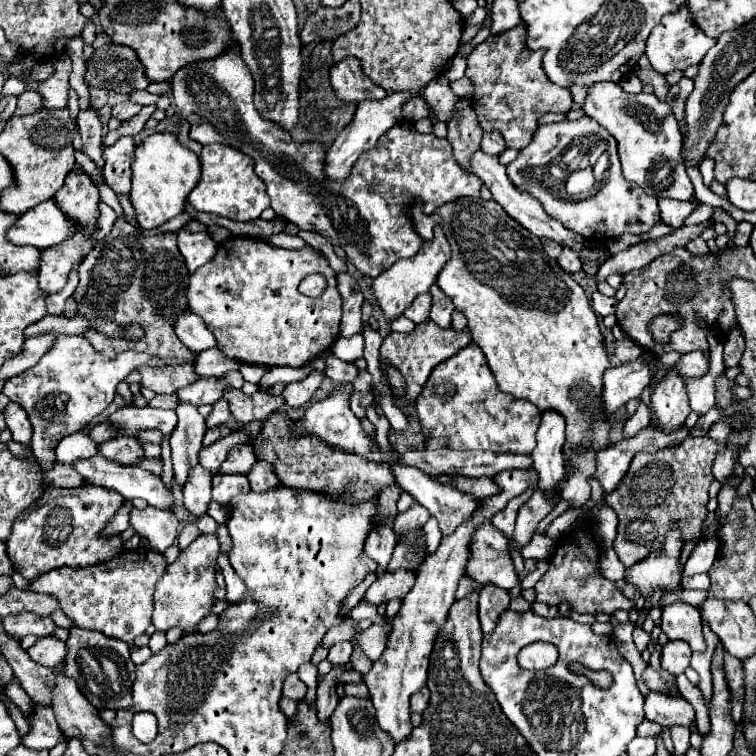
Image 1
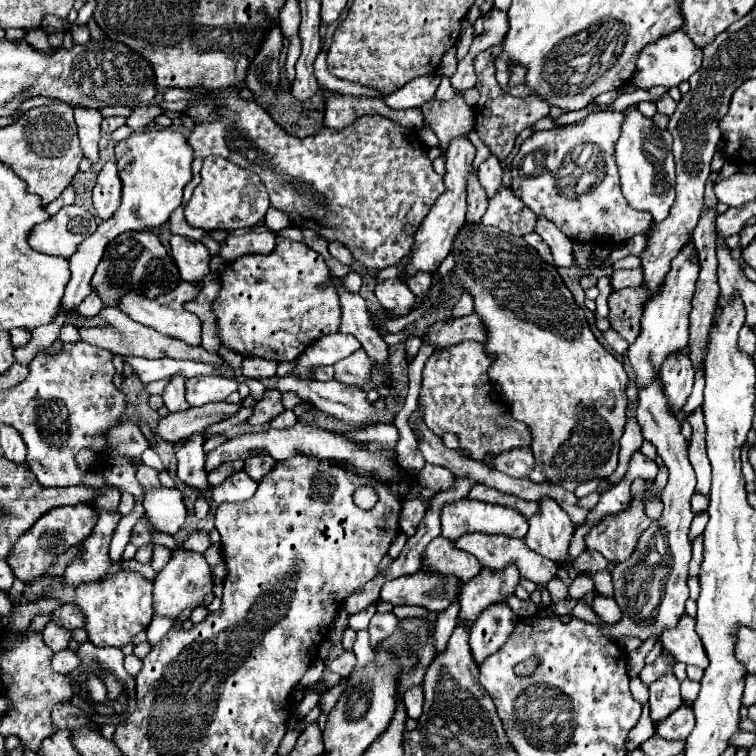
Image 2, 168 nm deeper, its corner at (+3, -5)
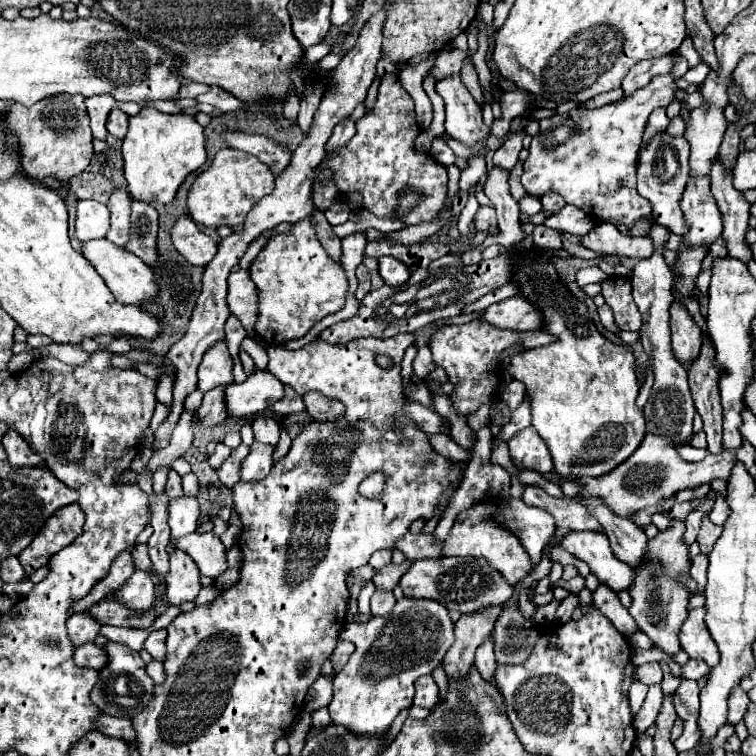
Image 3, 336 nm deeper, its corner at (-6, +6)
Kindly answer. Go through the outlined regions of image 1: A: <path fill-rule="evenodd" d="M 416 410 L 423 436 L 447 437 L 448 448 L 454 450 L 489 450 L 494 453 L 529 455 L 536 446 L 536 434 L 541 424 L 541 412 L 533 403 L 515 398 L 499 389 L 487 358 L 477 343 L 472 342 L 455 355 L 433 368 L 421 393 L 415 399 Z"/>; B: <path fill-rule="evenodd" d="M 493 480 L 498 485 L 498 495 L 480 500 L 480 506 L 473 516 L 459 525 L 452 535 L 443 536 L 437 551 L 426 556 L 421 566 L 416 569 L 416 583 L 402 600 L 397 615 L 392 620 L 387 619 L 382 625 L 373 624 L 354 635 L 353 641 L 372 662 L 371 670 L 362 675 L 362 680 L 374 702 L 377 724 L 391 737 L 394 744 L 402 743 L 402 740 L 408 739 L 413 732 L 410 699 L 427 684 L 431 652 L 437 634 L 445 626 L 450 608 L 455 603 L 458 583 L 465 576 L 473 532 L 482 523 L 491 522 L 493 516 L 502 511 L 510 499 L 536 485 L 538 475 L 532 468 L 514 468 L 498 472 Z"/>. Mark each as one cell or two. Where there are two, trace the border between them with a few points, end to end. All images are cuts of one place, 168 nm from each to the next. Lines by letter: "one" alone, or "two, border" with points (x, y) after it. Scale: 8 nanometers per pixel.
A: one
B: two, border (391, 620), (391, 630), (384, 651), (372, 662)

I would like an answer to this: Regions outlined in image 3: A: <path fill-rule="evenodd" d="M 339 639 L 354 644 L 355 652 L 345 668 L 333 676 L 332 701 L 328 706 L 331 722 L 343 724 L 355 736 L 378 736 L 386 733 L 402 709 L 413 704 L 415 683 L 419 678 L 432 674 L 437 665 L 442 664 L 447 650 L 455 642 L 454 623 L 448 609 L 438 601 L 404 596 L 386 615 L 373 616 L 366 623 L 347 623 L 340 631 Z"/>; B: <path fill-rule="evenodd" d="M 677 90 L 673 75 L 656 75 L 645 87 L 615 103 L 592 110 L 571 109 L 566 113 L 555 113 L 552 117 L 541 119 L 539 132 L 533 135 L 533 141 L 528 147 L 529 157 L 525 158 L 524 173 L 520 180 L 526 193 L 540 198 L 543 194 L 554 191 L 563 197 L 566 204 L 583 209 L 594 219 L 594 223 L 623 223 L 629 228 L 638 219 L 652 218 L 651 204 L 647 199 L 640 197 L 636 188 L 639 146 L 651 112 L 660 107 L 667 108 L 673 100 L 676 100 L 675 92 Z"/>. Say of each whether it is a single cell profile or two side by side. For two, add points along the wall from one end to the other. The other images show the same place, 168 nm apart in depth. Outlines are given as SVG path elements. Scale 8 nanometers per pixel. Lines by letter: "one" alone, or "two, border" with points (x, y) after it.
A: one
B: one

